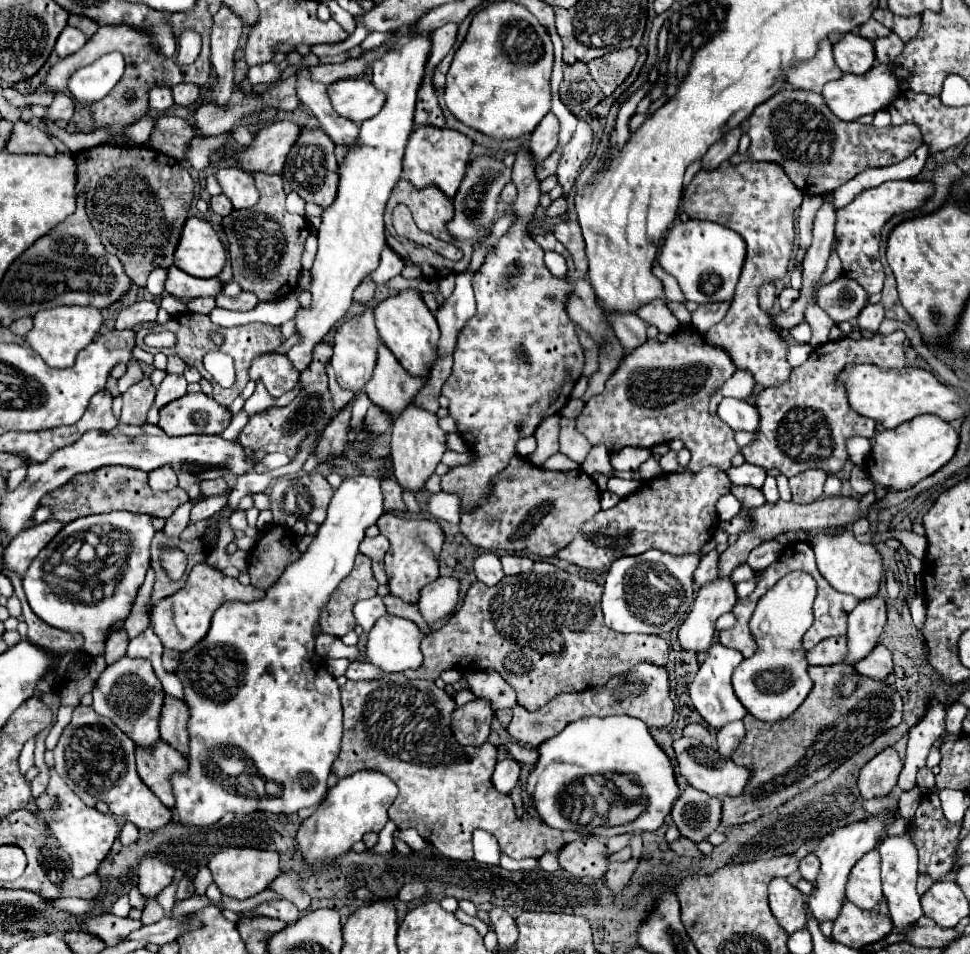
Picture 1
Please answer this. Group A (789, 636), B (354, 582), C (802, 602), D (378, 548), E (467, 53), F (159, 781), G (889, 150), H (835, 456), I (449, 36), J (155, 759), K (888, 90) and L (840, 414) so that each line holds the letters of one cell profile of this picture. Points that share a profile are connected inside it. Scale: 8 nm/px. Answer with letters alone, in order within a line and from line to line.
A C
B
D
E
F J
G
H L
I
K

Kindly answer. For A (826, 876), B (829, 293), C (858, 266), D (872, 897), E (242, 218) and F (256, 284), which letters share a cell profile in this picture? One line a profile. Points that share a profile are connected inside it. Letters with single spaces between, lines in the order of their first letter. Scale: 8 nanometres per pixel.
A
B
C
D
E F

